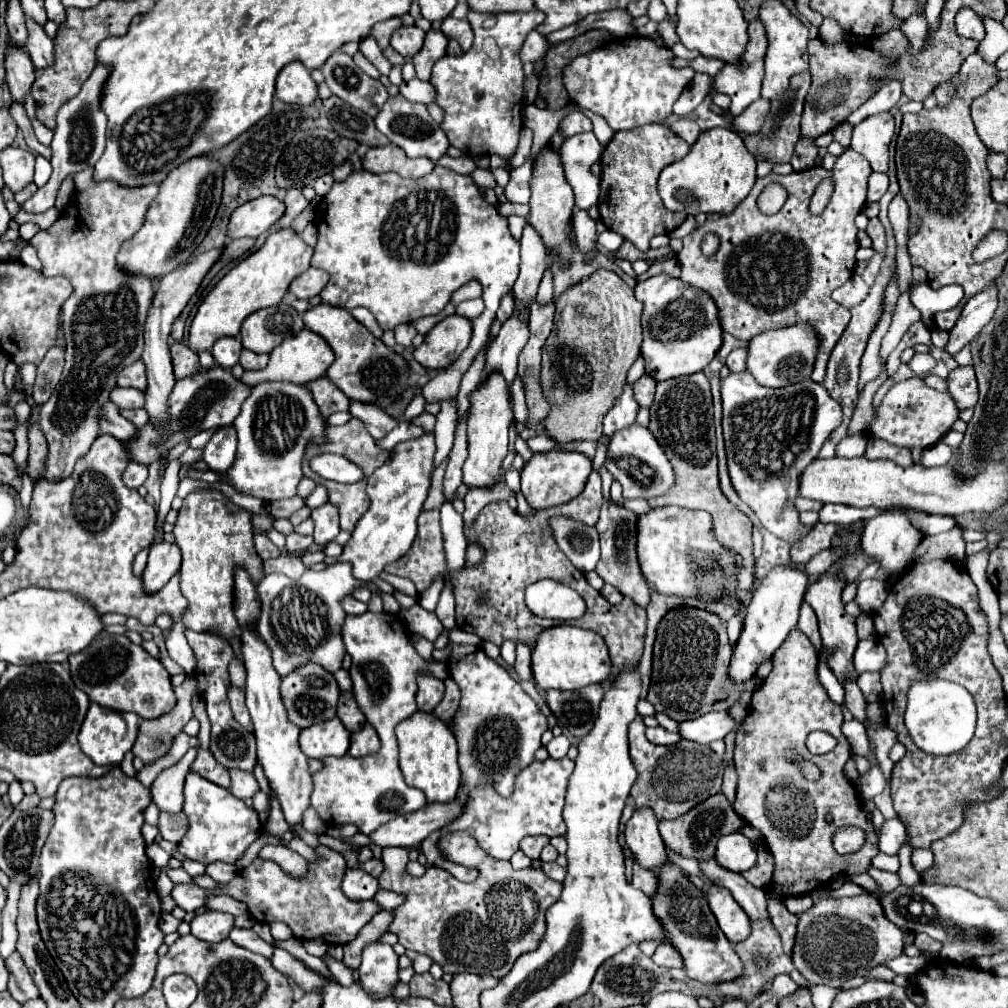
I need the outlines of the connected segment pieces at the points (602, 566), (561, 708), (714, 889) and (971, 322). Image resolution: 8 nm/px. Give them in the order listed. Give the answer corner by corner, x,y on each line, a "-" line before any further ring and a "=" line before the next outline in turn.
603,503
601,507
601,517
595,525
595,529
599,531
599,539
601,539
601,559
595,567
595,573
601,575
601,579
609,585
613,585
615,589
619,589
623,595
631,597
637,605
645,607
649,601
649,585
643,579
643,573
639,569
637,563
637,553
635,553
635,521
637,515
633,511
623,509
621,505
615,503
=
591,683
579,691
547,689
545,699
563,729
575,737
585,737
595,723
603,693
605,689
601,683
=
711,885
707,899
721,931
731,943
739,943
751,935
751,921
747,919
747,913
739,907
739,903
735,903
735,899
731,899
731,893
725,887
=
995,287
971,297
965,303
959,321
951,329
949,341
943,351
947,351
949,355
957,355
967,343
971,343
979,335
979,331
993,317
995,309
997,309
997,289

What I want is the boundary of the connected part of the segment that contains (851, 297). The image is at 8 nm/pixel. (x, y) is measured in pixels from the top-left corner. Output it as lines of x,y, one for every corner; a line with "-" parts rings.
855,273
843,287
833,291
833,299
845,307
855,307
859,301
865,299
867,291
869,291
869,285
861,279
861,275

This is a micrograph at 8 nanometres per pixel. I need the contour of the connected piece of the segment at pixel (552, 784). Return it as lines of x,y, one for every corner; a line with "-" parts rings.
563,757
559,761
545,759
545,761
533,761
531,765
525,767
525,771
519,771
519,775
515,779
515,789
513,789
511,797
507,797
507,799
501,797
489,785
473,787
463,815
459,815
459,819
455,823
449,823
447,827
431,833
421,843
421,851
427,857
427,863
449,871
459,881
473,882
474,872
470,872
468,868
457,865
457,863
451,863
451,861
441,857
441,853
437,849
439,837
443,837
451,831
467,831
469,835
473,835
477,839
477,843
491,857
511,859
511,855
519,849
519,841
527,835
547,835
547,837
565,835
567,827
565,827
565,821
561,817
561,811
563,811
563,805
565,805
565,791
567,791
567,781
569,781
571,773
573,773
573,761
569,757

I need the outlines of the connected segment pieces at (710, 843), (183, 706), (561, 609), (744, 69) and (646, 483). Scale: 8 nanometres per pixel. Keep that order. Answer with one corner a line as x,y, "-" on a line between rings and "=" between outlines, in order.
723,793
711,795
709,799
695,805
691,811
687,811
687,815
681,815
679,819
661,819
659,821
659,833
665,841
665,845
691,859
709,859
711,855
715,855
715,845
717,845
719,837
733,833
739,827
741,827
741,821
739,821
737,813
731,809
731,805
=
187,675
185,681
179,687
175,687
177,707
167,715
141,723
139,737
133,747
135,757
139,757
143,763
153,763
161,759
161,755
167,755
167,749
171,749
175,735
181,733
183,727
193,717
191,697
195,693
197,693
197,681
193,675
=
543,579
529,585
525,591
525,605
539,617
549,619
579,619
585,613
585,601
567,585
=
759,19
749,21
749,45
741,65
725,65
715,77
711,91
731,97
731,115
739,115
749,103
761,97
763,55
767,49
765,27
=
633,423
631,427
625,427
623,431
615,431
615,435
611,435
607,457
605,457
605,467
613,475
613,479
621,483
623,497
627,499
657,497
657,495
667,493
675,483
673,467
671,463
667,463
663,449
659,447
651,431
637,423

